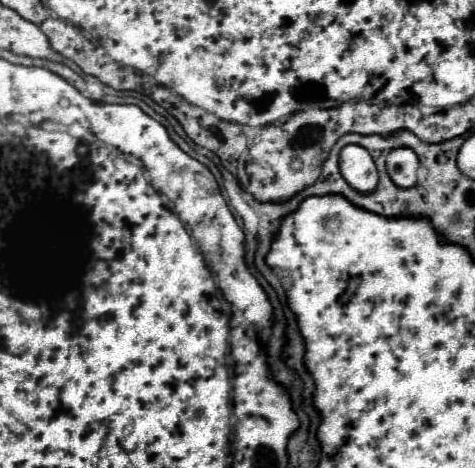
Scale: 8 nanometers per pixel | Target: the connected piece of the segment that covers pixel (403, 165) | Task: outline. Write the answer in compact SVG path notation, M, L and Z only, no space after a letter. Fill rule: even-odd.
M392 149L386 157L386 171L390 179L398 187L414 187L416 185L416 171L418 171L418 157L412 149Z

